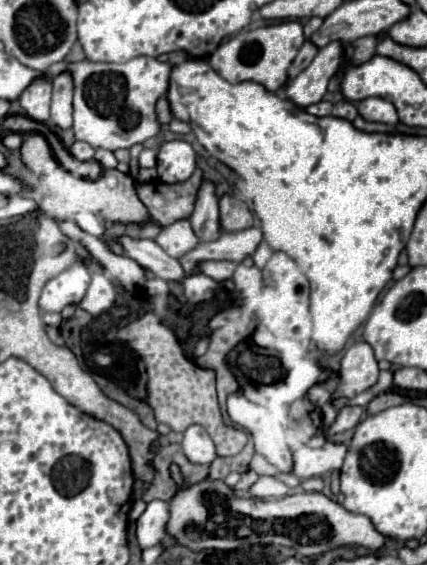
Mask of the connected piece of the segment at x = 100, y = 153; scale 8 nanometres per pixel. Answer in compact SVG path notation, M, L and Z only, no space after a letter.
M96 150L96 154L94 154L94 158L104 166L104 168L116 168L116 164L118 164L118 160L114 158L114 154L110 152L110 150Z

